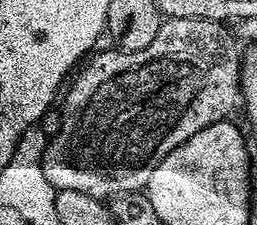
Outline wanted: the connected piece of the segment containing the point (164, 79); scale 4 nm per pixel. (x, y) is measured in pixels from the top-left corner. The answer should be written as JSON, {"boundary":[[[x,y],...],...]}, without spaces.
{"boundary":[[[166,18],[147,49],[112,49],[103,52],[94,63],[86,62],[85,72],[68,84],[69,92],[68,87],[64,92],[62,128],[46,142],[41,158],[41,168],[50,185],[57,191],[76,189],[106,201],[125,191],[140,191],[148,188],[153,170],[180,143],[207,125],[228,120],[233,106],[239,103],[239,83],[225,74],[238,51],[232,33],[225,27],[228,26],[224,22],[215,19]]]}

